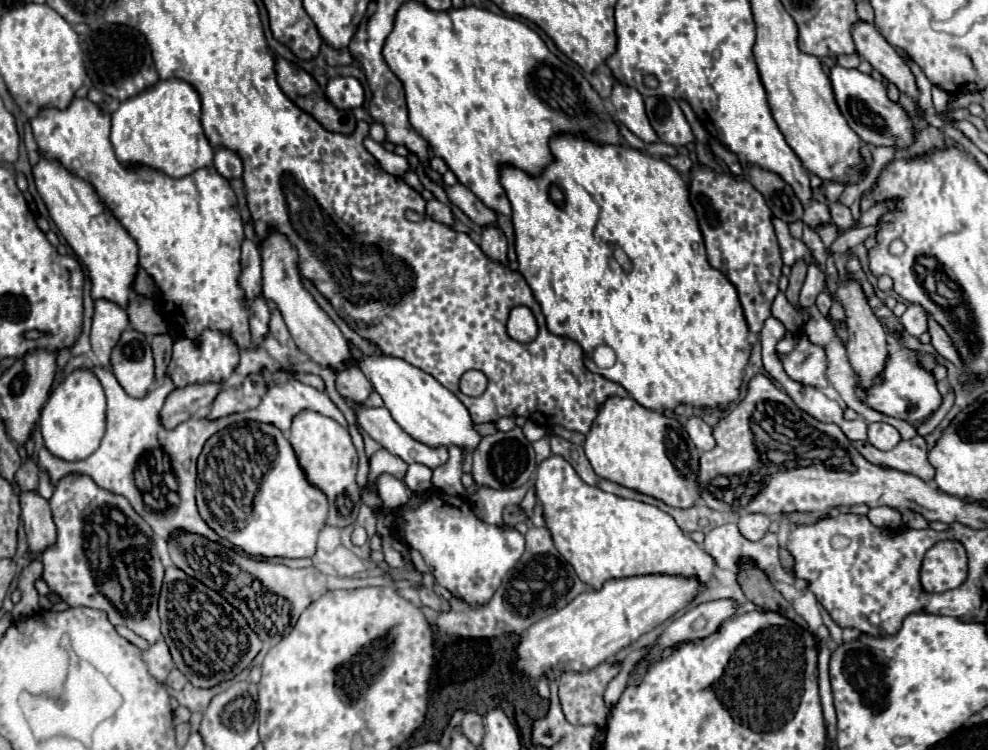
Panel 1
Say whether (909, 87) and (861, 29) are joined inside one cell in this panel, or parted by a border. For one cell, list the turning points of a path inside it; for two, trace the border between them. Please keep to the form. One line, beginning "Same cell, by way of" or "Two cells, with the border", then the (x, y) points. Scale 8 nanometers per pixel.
Same cell, by way of (910, 85), (892, 58), (873, 35)

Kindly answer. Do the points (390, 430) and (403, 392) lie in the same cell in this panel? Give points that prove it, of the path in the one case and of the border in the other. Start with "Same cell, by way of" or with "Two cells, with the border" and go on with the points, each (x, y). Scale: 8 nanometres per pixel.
Two cells, with the border (384, 407), (390, 411), (394, 421), (406, 433), (409, 433), (416, 439), (417, 442), (424, 443), (425, 446), (430, 446), (434, 449), (442, 447)

